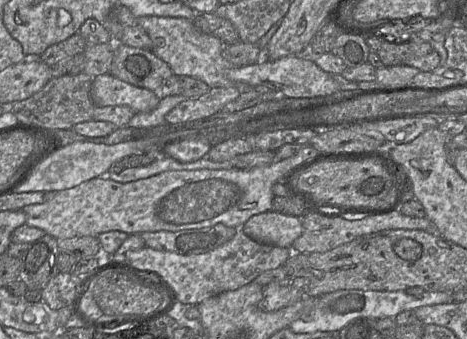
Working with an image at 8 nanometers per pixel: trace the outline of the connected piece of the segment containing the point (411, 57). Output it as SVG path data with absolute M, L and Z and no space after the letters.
M383 40L377 54L384 66L407 65L420 71L432 71L440 66L440 56L429 42L396 44Z

